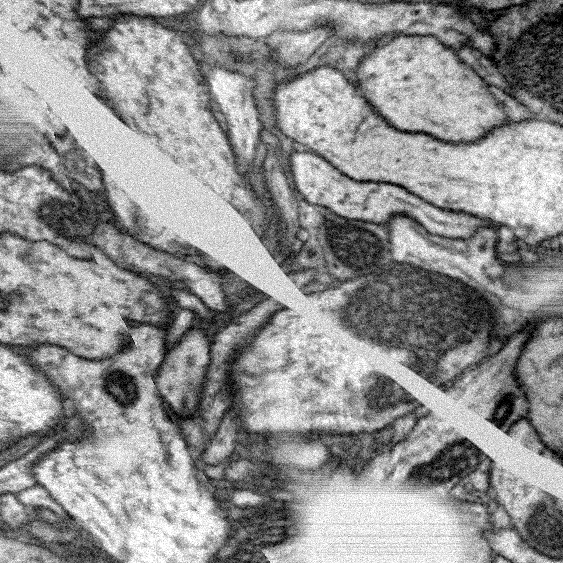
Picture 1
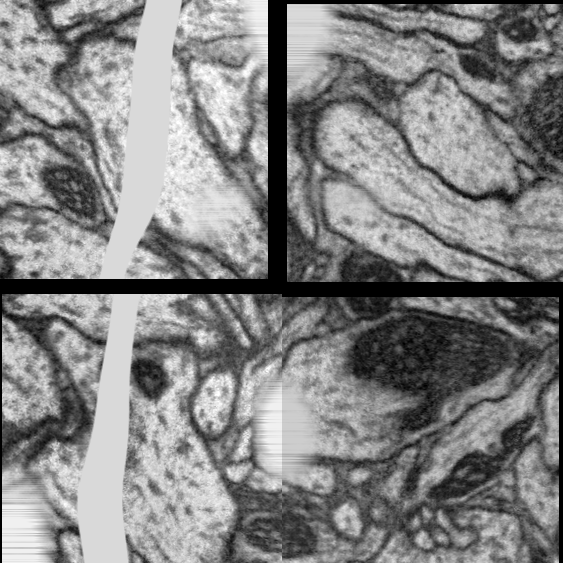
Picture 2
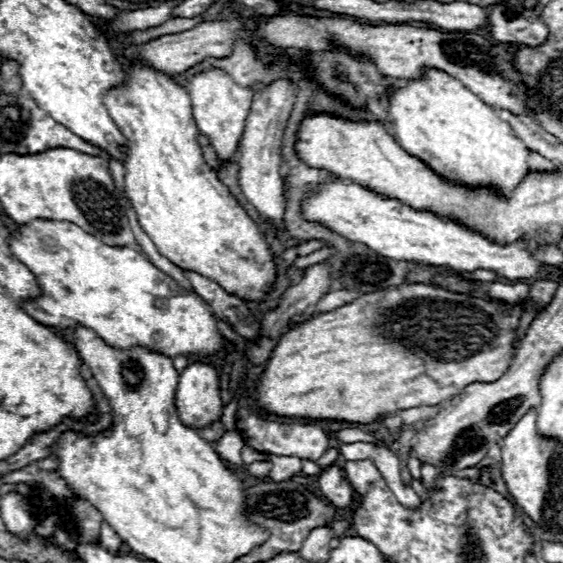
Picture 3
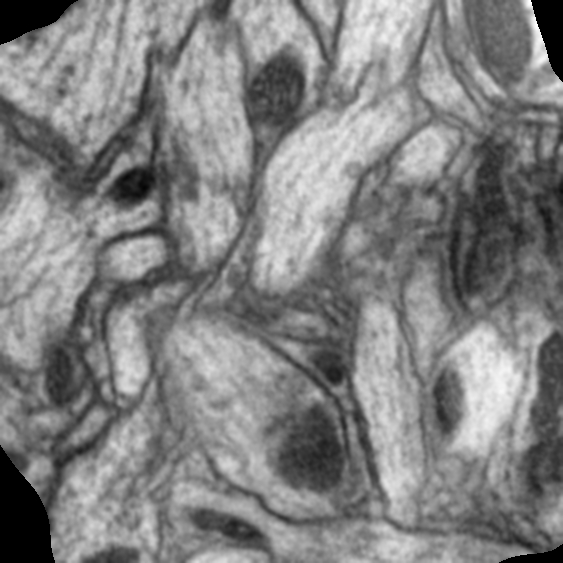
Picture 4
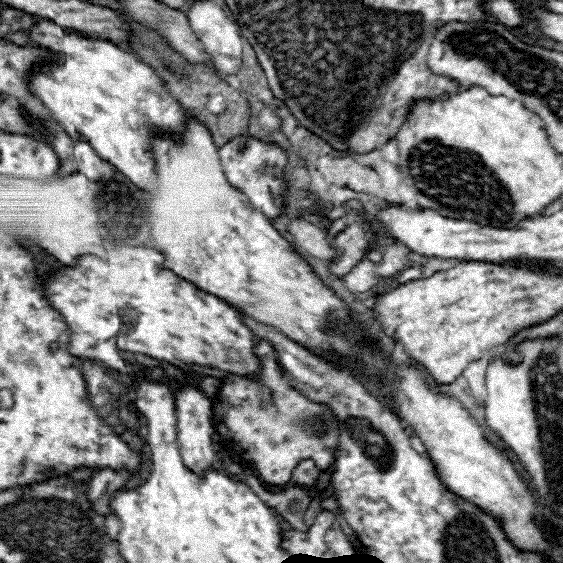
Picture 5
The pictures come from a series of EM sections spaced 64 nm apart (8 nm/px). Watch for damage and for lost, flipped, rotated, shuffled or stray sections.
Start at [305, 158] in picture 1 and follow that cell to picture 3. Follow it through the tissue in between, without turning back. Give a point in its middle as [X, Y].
[393, 229]

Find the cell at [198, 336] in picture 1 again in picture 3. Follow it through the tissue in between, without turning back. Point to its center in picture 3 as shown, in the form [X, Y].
[198, 394]

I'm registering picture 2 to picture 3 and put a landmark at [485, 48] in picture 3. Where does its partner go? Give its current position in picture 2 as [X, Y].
[497, 64]

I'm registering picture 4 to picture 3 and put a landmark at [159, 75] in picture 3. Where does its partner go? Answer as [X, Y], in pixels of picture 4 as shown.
[422, 94]

